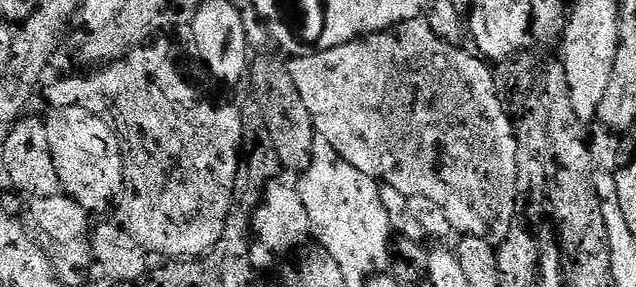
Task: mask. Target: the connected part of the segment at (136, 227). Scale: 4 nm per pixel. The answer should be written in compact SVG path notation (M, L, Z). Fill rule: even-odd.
M160 38L155 42L140 44L131 48L119 60L112 64L103 65L93 76L68 76L65 80L56 80L48 89L43 89L44 96L49 100L49 105L65 108L66 106L82 106L93 112L95 116L103 116L116 132L116 139L120 141L120 152L124 155L124 187L122 189L122 201L124 200L124 220L122 226L140 244L140 247L149 253L164 256L160 258L195 258L203 256L222 238L226 218L234 203L236 191L236 171L240 165L240 153L242 151L242 139L245 135L244 122L240 118L240 112L231 108L228 104L211 104L190 81L184 80L180 68L176 65L176 56L172 48L167 44L167 39Z

